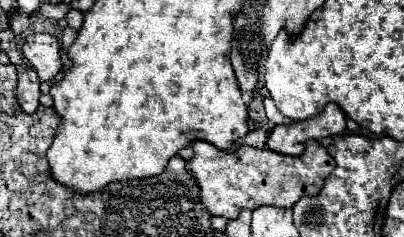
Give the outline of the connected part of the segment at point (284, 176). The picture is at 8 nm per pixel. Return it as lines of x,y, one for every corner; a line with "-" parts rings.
194,140
192,150
194,156
188,160
186,170
200,186
200,202
210,214
224,218
236,218
242,208
254,210
264,204
292,208
300,196
318,194
318,188
322,188
322,182
334,170
334,158
316,140
306,142
302,156
284,156
270,148
244,144
236,152
222,152
206,140

